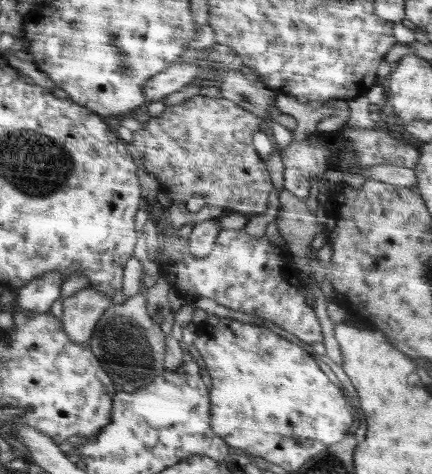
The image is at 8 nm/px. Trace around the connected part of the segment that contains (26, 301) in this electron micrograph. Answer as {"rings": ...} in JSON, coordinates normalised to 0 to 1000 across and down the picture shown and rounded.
{"rings":[[[139,572],[106,576],[42,610],[37,624],[37,656],[74,656],[106,660],[123,637],[139,629],[139,612],[150,580]]]}

